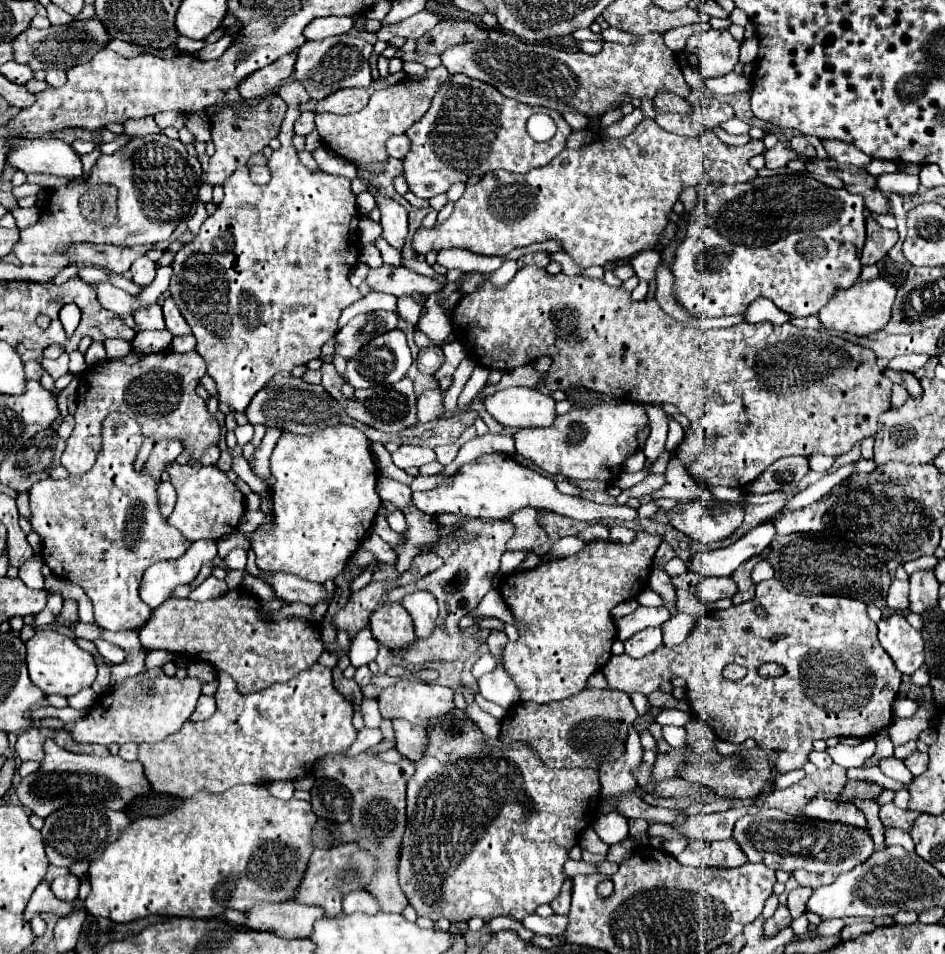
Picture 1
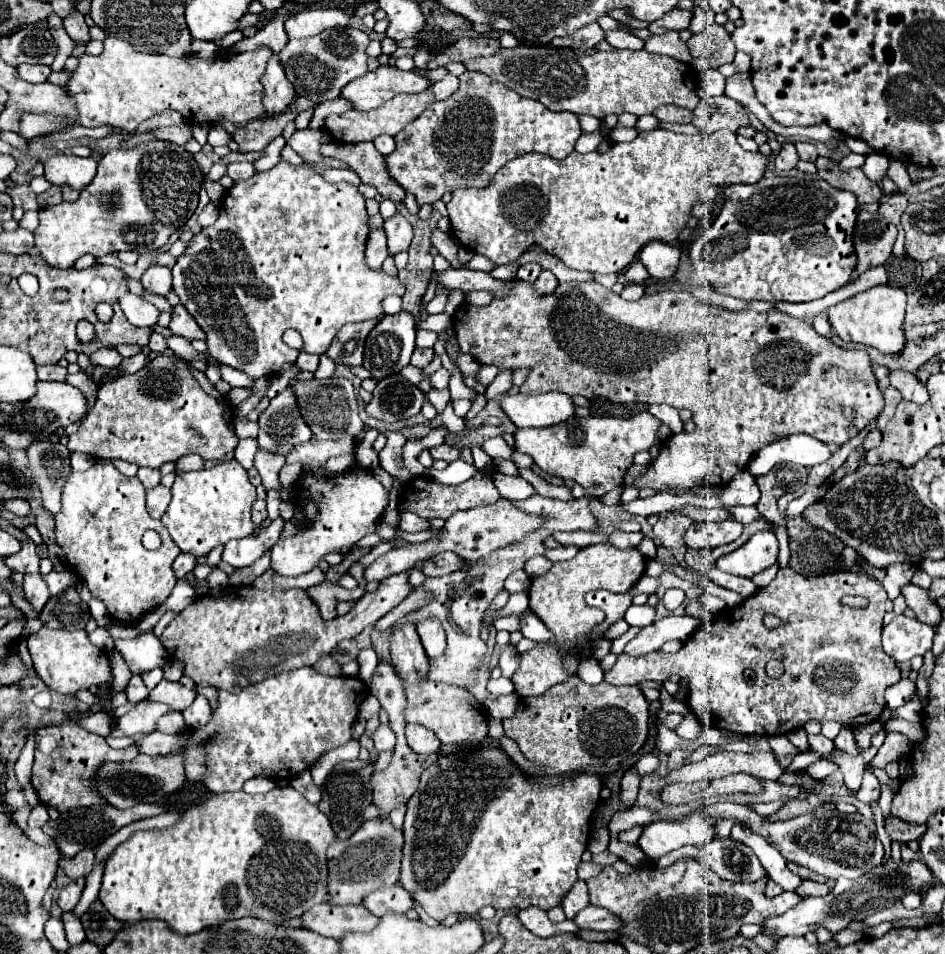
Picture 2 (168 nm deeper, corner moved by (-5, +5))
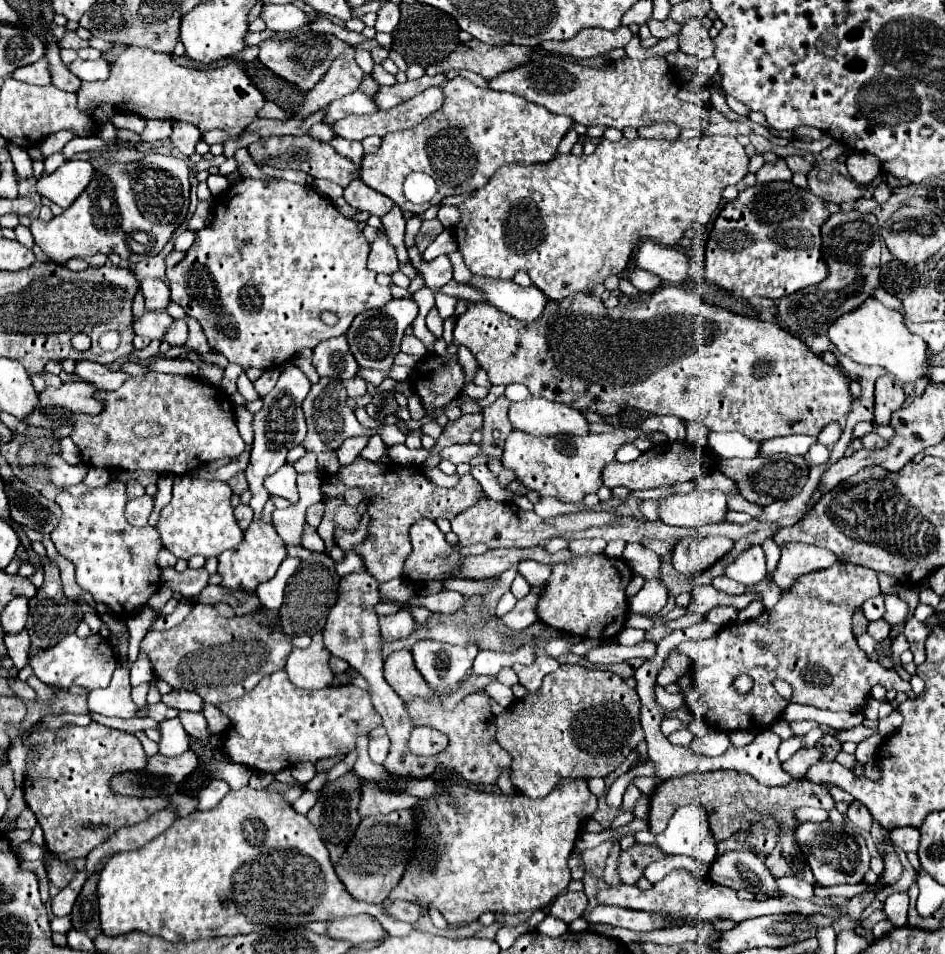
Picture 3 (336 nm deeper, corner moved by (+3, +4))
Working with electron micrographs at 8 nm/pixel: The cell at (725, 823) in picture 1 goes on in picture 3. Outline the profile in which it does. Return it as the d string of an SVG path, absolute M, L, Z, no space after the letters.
M776 879L778 883L778 889L784 893L784 895L794 895L798 899L812 899L814 893L812 893L812 885L806 883L806 881L800 881L800 879Z

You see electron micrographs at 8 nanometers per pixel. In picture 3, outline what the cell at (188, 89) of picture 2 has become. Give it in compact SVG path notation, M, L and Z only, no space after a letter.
M126 47L124 53L110 63L110 77L106 81L82 81L76 95L80 111L84 113L92 113L106 103L144 119L186 121L202 133L222 129L230 135L240 135L264 105L264 95L260 95L252 79L248 79L244 61L230 61L216 69L192 69L176 65L170 55L140 47Z

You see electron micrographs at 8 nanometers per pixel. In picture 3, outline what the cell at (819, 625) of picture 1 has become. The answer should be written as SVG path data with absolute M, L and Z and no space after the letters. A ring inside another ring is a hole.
M836 563L836 565L828 567L828 569L820 569L820 571L814 571L814 573L808 573L808 575L798 577L794 585L790 585L790 587L786 587L786 589L780 591L780 601L778 601L772 609L766 609L766 611L764 611L760 617L756 617L754 621L746 621L746 623L738 623L738 621L726 623L726 625L722 625L722 629L720 629L714 637L710 637L710 639L684 641L684 643L680 643L680 645L676 647L676 651L678 651L680 655L690 657L690 661L692 661L692 671L694 671L692 689L686 693L686 705L688 705L690 711L692 711L700 721L704 721L710 729L716 729L716 731L720 729L720 731L752 731L752 733L760 733L760 731L770 729L770 727L782 717L782 713L784 713L784 709L786 709L788 703L802 703L802 705L812 705L812 707L828 709L828 711L858 713L858 711L864 709L864 705L866 705L866 701L868 701L868 695L870 695L870 689L872 689L874 685L884 685L886 689L894 689L894 691L904 691L904 693L908 693L908 691L910 691L910 683L906 683L904 679L900 679L900 675L898 675L894 669L884 669L878 661L872 661L872 659L856 645L856 635L854 635L854 631L852 631L852 617L854 617L854 611L856 611L864 601L868 601L868 599L872 599L872 597L876 597L876 595L880 595L876 571L872 571L872 569L868 569L868 567L862 567L862 565ZM742 673L744 673L744 675L750 675L750 677L754 679L754 687L752 687L752 691L746 693L746 695L736 693L736 689L732 687L734 677L736 677L736 675L742 675ZM774 679L784 679L786 683L792 685L794 695L792 695L790 701L782 699L782 697L776 693L776 689L774 689L774 685L772 685Z

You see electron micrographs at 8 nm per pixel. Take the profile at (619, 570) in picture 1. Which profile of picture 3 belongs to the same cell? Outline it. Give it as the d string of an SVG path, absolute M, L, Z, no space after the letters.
M572 555L568 563L556 563L552 575L542 587L536 615L548 627L592 639L610 639L624 629L628 599L626 585L632 579L632 571L624 559L608 559L598 555Z

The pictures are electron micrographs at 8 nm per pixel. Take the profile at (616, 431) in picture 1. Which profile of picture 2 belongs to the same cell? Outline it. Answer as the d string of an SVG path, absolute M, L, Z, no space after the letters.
M648 412L634 418L600 418L572 416L562 424L550 428L522 428L514 434L514 450L532 456L534 464L546 474L570 478L586 490L586 496L600 498L606 492L624 484L624 474L632 466L632 458L640 450L650 450L660 444L658 428L662 422Z

